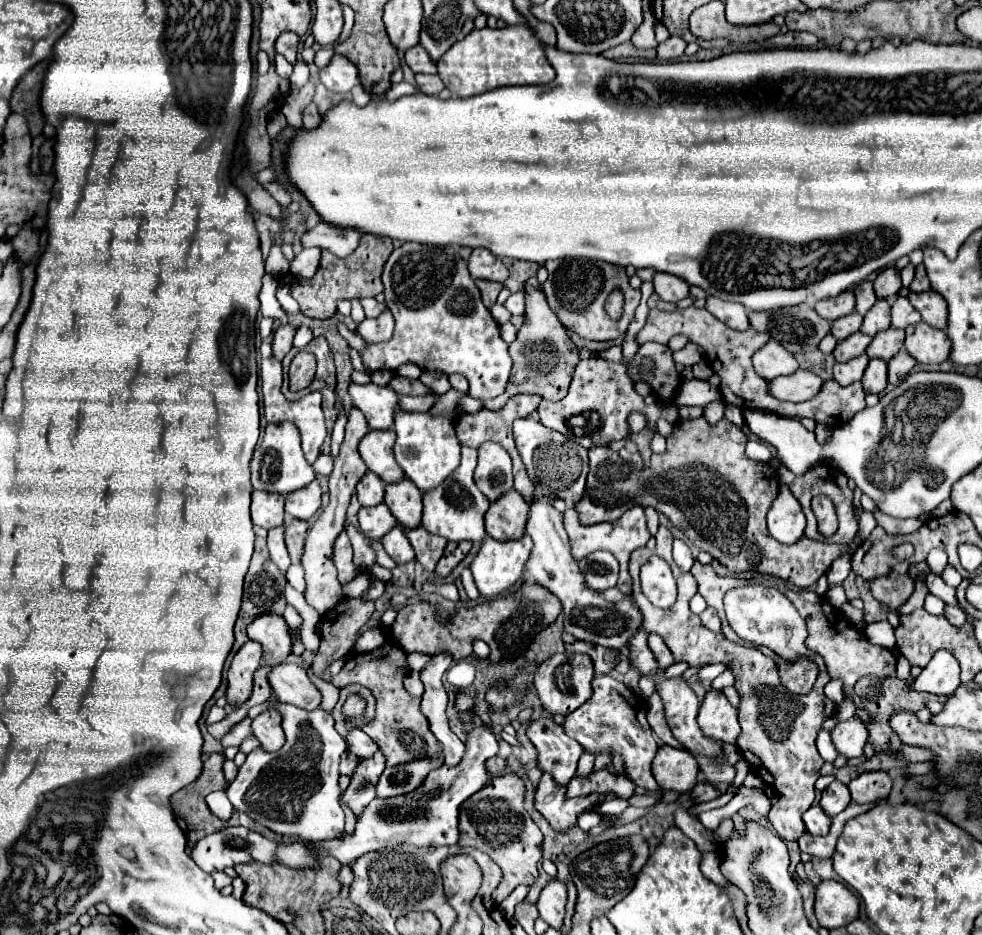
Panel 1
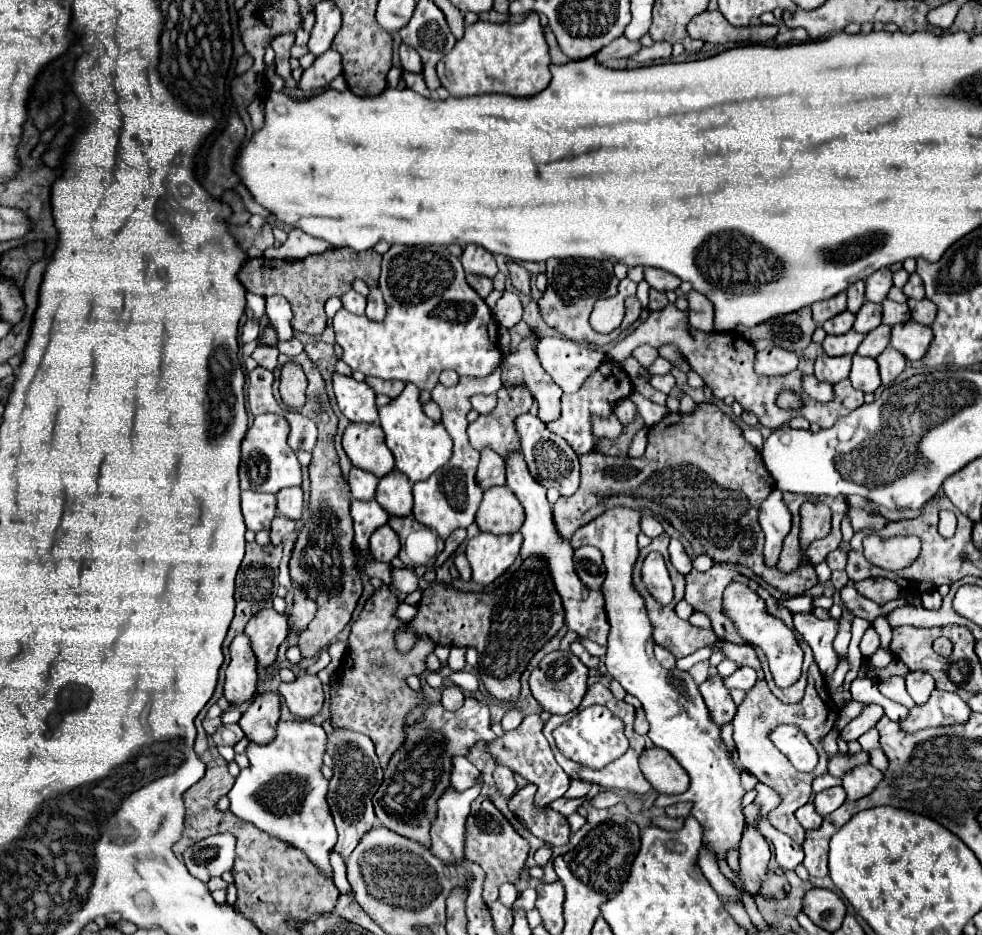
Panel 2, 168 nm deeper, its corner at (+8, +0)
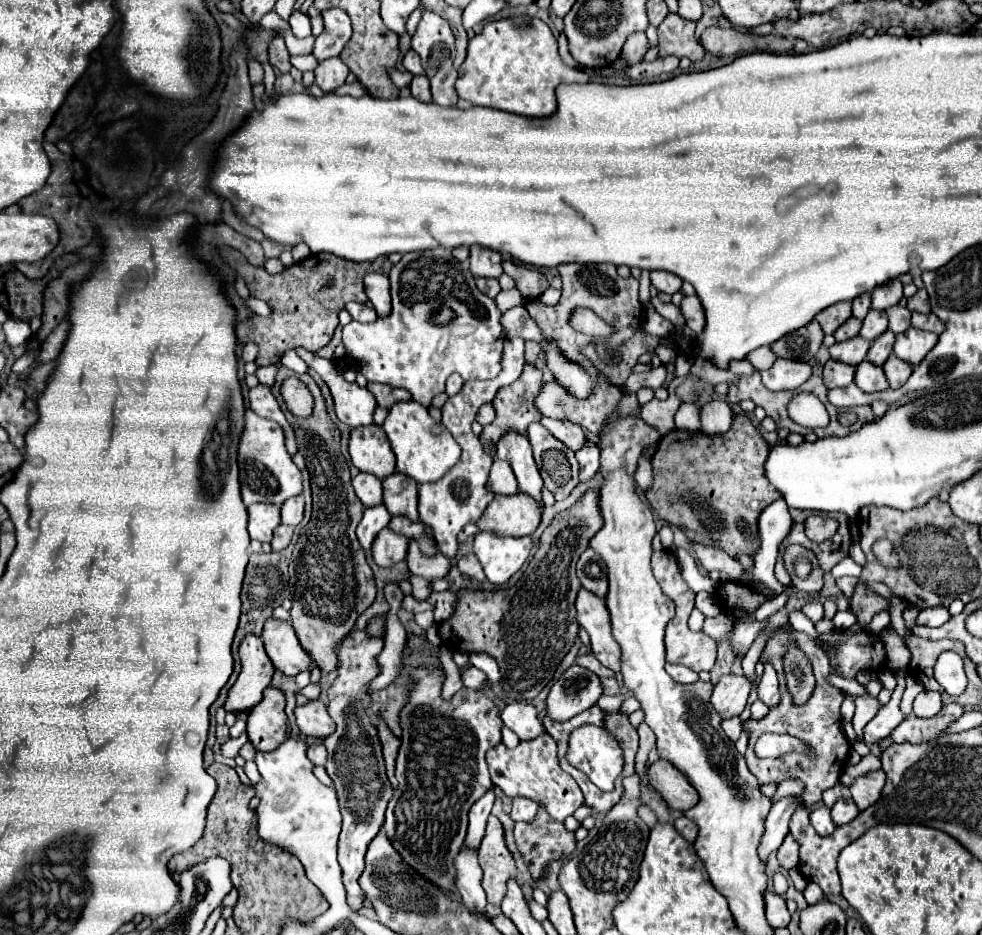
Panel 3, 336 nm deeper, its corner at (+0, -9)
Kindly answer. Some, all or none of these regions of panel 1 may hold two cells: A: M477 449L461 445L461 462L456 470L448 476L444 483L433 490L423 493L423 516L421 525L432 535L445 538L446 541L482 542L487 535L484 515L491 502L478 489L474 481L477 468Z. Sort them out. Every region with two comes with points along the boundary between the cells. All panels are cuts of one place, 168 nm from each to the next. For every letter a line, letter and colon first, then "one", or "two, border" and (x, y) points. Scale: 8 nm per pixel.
A: one

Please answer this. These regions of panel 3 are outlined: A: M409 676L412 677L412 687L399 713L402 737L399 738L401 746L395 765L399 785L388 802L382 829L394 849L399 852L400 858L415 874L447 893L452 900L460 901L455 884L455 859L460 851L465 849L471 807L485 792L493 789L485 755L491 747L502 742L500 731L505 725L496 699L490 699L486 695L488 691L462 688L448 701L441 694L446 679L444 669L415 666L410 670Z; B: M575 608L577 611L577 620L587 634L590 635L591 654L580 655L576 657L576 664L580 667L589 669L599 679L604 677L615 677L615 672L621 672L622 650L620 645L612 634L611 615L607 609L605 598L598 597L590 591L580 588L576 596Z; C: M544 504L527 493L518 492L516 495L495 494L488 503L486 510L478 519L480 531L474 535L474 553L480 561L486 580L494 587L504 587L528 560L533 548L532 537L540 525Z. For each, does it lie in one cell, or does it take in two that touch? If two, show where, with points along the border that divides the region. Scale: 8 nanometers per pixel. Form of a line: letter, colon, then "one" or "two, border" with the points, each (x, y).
A: one
B: two, border (591, 654), (603, 664), (614, 672)
C: two, border (480, 531), (489, 530), (499, 535), (516, 537), (529, 536)

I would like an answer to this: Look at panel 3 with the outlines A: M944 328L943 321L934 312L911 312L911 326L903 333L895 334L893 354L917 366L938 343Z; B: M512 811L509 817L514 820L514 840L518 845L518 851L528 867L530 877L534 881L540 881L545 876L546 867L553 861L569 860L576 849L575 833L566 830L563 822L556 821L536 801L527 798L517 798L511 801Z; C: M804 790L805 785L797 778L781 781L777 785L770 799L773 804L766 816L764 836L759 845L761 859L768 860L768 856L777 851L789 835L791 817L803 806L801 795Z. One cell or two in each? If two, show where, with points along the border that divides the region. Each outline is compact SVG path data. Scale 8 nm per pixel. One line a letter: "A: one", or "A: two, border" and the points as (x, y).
A: two, border (911, 326), (929, 330), (938, 335)
B: two, border (539, 806), (532, 822), (515, 822)
C: two, border (800, 796), (796, 794), (782, 796), (773, 804)

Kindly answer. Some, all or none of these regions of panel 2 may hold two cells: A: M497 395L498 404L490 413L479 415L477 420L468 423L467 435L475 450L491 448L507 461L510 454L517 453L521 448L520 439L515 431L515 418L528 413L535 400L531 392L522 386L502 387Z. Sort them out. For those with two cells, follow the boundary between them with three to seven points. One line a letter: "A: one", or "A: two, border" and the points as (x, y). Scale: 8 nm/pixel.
A: one

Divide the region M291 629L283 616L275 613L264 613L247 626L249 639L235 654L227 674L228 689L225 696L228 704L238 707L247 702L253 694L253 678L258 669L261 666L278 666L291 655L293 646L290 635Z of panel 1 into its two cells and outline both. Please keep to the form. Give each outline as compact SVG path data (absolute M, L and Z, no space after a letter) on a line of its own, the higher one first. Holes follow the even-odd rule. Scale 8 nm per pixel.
M264 613L247 626L249 640L262 645L262 666L278 666L291 655L291 629L283 616L275 613Z
M255 640L241 646L228 670L227 703L238 707L247 702L253 694L254 674L260 669L263 656L262 645Z

